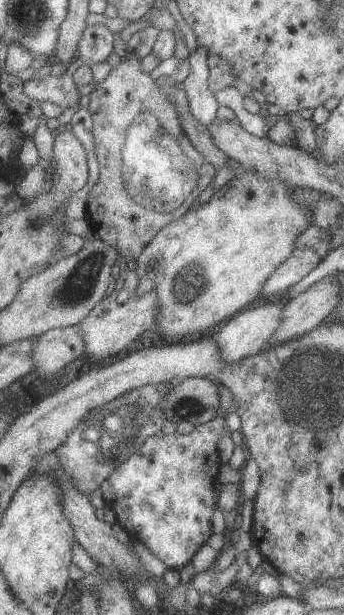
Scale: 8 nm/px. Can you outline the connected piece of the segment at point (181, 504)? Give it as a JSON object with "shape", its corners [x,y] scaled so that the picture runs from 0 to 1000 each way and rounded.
{"shape":[[[631,675],[590,689],[564,691],[547,706],[517,701],[474,707],[442,706],[413,725],[323,766],[320,776],[297,785],[294,798],[305,821],[340,834],[340,860],[358,872],[410,881],[485,924],[523,925],[552,915],[558,902],[599,885],[616,868],[610,844],[616,831],[631,826],[622,805],[634,761],[631,720],[645,707],[669,704],[654,678]]]}

